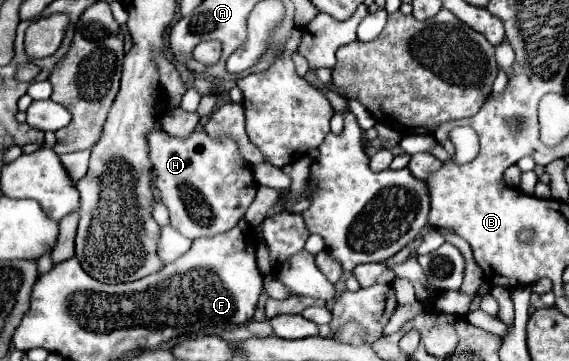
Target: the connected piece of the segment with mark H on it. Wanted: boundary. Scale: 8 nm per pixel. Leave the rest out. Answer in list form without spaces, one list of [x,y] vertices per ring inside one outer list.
[[[198,128],[186,140],[156,130],[148,136],[148,144],[150,144],[150,160],[154,164],[154,184],[162,194],[162,202],[170,210],[170,224],[186,238],[196,240],[232,230],[244,216],[246,208],[254,202],[258,186],[254,182],[250,164],[240,156],[234,140],[228,138],[214,140],[202,128]]]

